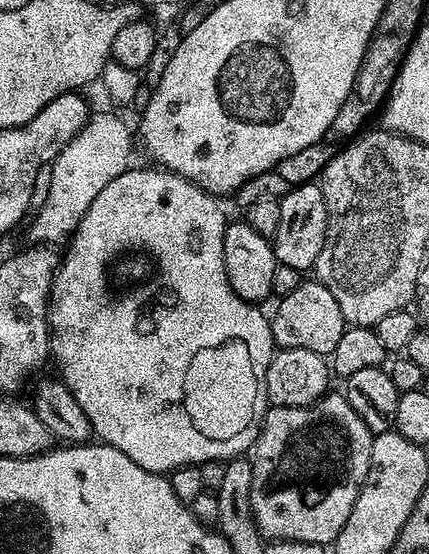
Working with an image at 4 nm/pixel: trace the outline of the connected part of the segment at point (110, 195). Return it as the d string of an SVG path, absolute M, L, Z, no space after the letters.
M158 166L150 168L131 167L120 178L108 182L96 202L88 206L88 214L80 222L69 241L66 256L61 259L54 286L50 290L50 346L53 359L58 359L60 378L72 390L76 402L88 414L94 436L101 443L111 444L116 450L128 454L136 466L144 466L149 472L169 474L177 468L207 466L213 460L229 462L249 453L255 440L262 433L262 423L271 407L268 398L266 375L268 366L276 351L274 335L270 329L267 313L262 313L257 303L240 298L232 288L224 262L224 234L228 217L222 213L217 199L200 186L196 186L175 172L167 172Z

